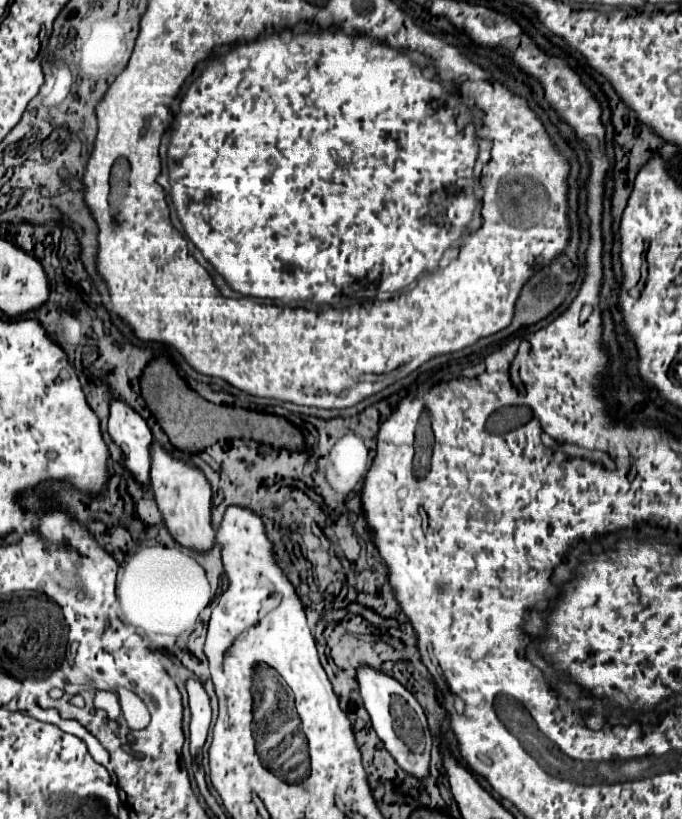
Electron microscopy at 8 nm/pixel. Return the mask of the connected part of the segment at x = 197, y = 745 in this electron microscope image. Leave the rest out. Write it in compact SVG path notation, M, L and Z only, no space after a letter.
M195 677L187 679L187 693L189 693L189 707L191 707L191 749L199 751L205 745L207 731L211 725L211 705L209 695L203 689L203 683Z

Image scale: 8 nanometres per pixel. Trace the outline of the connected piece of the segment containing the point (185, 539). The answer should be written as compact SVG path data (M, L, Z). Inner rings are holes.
M153 443L151 449L153 465L151 465L151 489L155 493L157 507L165 521L167 531L171 537L195 551L195 553L209 553L215 545L215 529L211 525L211 487L205 475L191 465L191 461L173 459L159 443Z

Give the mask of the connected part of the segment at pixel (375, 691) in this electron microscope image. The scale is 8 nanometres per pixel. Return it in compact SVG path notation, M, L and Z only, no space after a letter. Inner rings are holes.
M361 667L357 673L359 679L359 691L365 703L367 713L371 715L373 721L373 729L379 735L379 739L383 741L385 749L393 755L393 759L397 761L397 765L411 777L423 781L429 777L429 761L431 761L431 747L433 747L433 737L431 731L427 727L427 719L425 713L421 709L421 705L417 703L417 699L393 677L375 671L371 667ZM395 703L405 703L405 707L409 709L409 715L397 715L393 713Z

